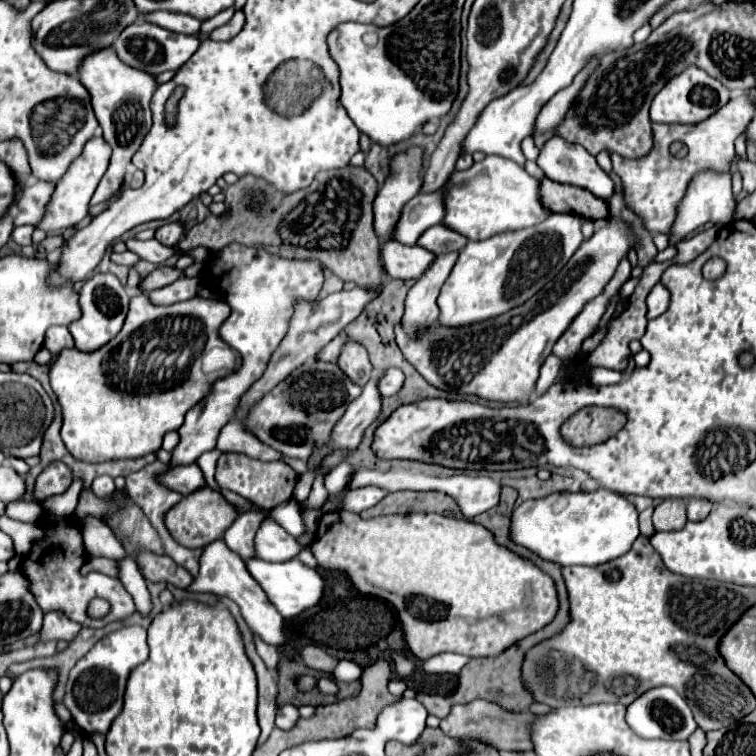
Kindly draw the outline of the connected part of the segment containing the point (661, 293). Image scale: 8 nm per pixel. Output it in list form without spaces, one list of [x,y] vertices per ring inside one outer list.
[[[657,284],[647,296],[647,318],[653,320],[661,316],[669,306],[669,290],[663,284]]]

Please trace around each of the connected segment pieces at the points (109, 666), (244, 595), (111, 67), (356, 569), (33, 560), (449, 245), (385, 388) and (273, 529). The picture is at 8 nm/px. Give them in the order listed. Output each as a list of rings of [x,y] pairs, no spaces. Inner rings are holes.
[[[125,626],[105,638],[101,638],[69,672],[65,684],[63,704],[71,712],[73,722],[85,736],[107,734],[111,722],[121,714],[123,694],[129,680],[129,674],[137,664],[143,664],[149,658],[147,632],[141,626]]]
[[[213,540],[211,544],[207,544],[203,548],[201,558],[199,558],[199,576],[193,580],[191,586],[187,586],[187,590],[189,592],[211,592],[217,596],[231,598],[241,608],[241,614],[243,614],[245,622],[249,624],[249,628],[255,634],[259,634],[267,644],[281,646],[285,642],[283,616],[273,608],[273,604],[269,604],[269,600],[265,598],[265,592],[251,578],[251,574],[245,572],[245,562],[241,560],[241,556],[237,556],[233,550],[229,550],[223,540]]]
[[[103,48],[101,52],[89,54],[81,62],[79,80],[81,80],[81,84],[85,84],[87,92],[91,94],[91,104],[93,104],[95,116],[103,128],[103,138],[109,140],[109,144],[113,148],[111,164],[91,198],[91,206],[95,206],[95,204],[111,198],[121,188],[125,174],[127,174],[127,166],[131,162],[131,156],[137,152],[137,148],[141,146],[143,138],[147,136],[147,132],[151,128],[149,104],[151,104],[153,92],[157,90],[157,80],[149,72],[129,68],[125,62],[121,62],[117,58],[113,48]]]
[[[335,510],[321,516],[315,540],[309,544],[317,566],[345,572],[351,584],[369,596],[387,600],[403,626],[403,638],[411,654],[429,660],[441,652],[465,656],[497,656],[517,640],[541,630],[557,612],[557,592],[553,580],[529,560],[497,546],[493,534],[479,524],[441,514],[397,514],[363,520],[359,514]]]
[[[45,512],[39,526],[45,530],[45,536],[33,542],[31,550],[23,556],[21,574],[29,580],[29,586],[33,588],[35,600],[39,602],[39,608],[43,608],[43,614],[57,610],[85,628],[103,628],[105,624],[115,620],[125,620],[135,612],[133,598],[119,580],[109,578],[101,572],[89,572],[87,576],[79,574],[79,568],[82,567],[85,559],[85,546],[83,546],[79,520],[75,520],[73,516],[53,516]],[[97,596],[111,602],[111,612],[103,620],[93,620],[87,616],[87,604],[91,598]]]
[[[437,224],[429,230],[425,230],[421,234],[421,238],[417,240],[417,244],[421,244],[421,248],[429,248],[429,252],[433,252],[433,254],[445,254],[445,252],[461,250],[467,244],[467,238],[445,228],[443,224]]]
[[[387,368],[383,374],[381,374],[381,380],[379,380],[379,388],[381,388],[381,396],[387,398],[387,396],[393,396],[401,390],[401,384],[403,384],[405,376],[399,368]]]
[[[269,514],[261,524],[253,540],[253,546],[255,546],[255,556],[261,560],[269,560],[269,562],[291,560],[299,554],[299,550],[307,548],[307,546],[299,546],[293,536],[289,536],[279,524],[275,524],[269,518]]]

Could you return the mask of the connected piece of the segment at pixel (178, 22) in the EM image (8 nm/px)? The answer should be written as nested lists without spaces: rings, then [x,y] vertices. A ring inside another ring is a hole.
[[[165,10],[141,14],[139,18],[145,22],[153,22],[161,28],[169,28],[173,32],[185,32],[185,34],[199,34],[199,28],[201,28],[201,20],[189,14],[177,14],[177,12],[165,12]]]

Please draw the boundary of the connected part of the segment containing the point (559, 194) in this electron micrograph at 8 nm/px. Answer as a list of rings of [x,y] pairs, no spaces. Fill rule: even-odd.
[[[541,178],[539,196],[551,212],[573,212],[591,220],[609,218],[607,204],[585,188],[573,188],[569,184],[557,184],[549,178]]]

